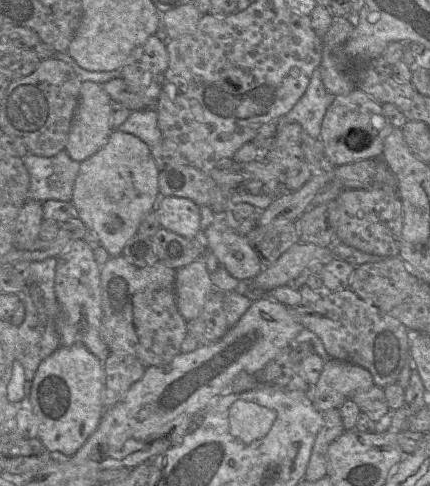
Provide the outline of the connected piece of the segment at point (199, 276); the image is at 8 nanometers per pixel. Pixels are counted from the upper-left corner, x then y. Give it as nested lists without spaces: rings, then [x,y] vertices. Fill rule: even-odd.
[[[204,260],[176,270],[176,303],[186,322],[199,316],[212,290],[211,276]]]

